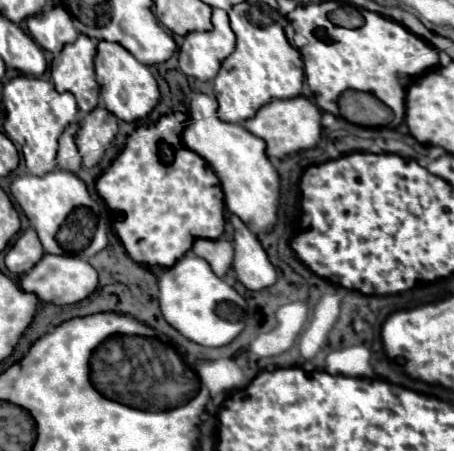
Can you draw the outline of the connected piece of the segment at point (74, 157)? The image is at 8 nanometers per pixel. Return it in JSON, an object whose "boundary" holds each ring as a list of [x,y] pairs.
{"boundary":[[[72,124],[64,130],[64,134],[60,136],[60,142],[58,142],[58,154],[56,154],[56,162],[58,162],[58,168],[66,170],[66,172],[78,172],[80,166],[82,166],[82,160],[80,160],[80,154],[76,150],[76,144],[74,144],[74,134],[78,130],[78,124]]]}

